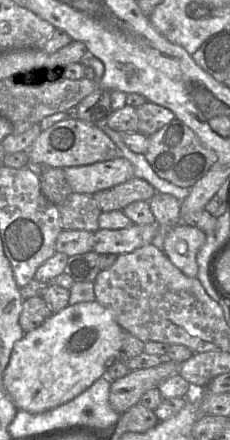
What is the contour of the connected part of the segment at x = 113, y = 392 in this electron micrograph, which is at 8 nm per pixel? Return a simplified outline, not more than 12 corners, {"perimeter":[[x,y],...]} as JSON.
{"perimeter":[[165,359],[112,381],[111,407],[119,414],[140,403],[148,390],[179,374]]}

